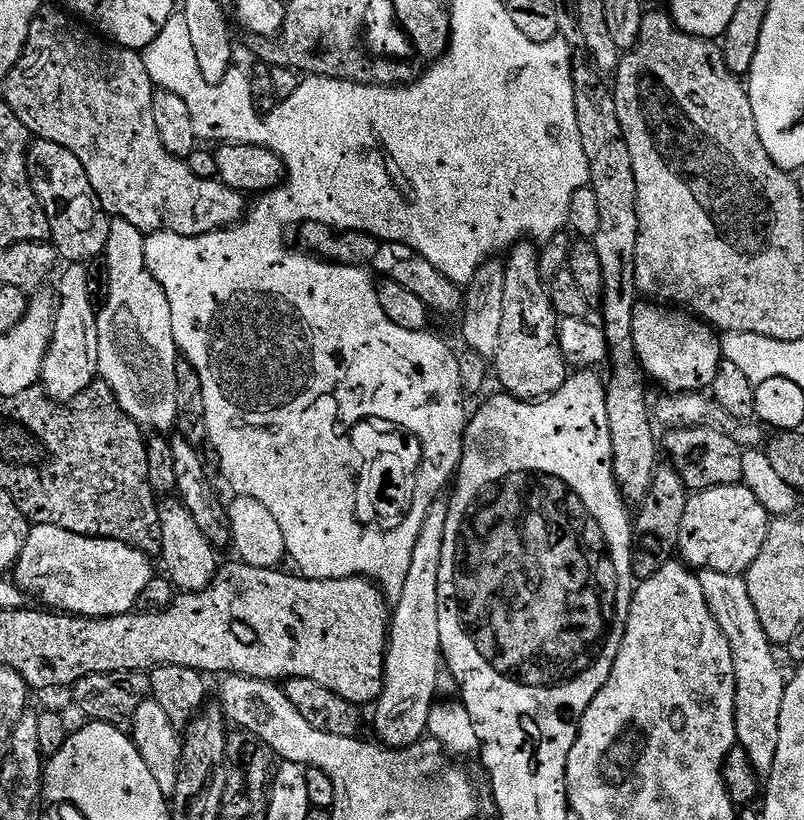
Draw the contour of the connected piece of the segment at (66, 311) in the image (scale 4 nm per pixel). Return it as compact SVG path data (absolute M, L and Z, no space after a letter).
M80 262L69 263L65 268L68 269L60 280L54 334L40 371L43 391L57 402L76 400L78 394L82 394L89 386L97 383L100 375L96 321L98 308L88 289L88 268Z

